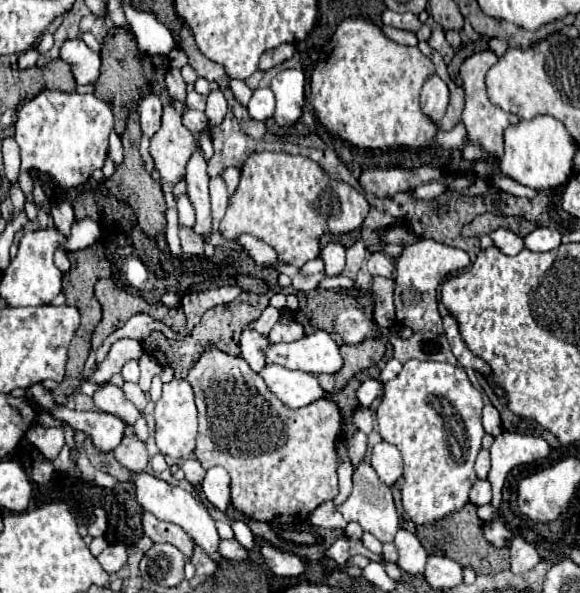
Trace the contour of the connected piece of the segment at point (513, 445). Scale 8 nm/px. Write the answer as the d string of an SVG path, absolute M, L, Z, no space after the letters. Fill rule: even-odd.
M501 432L499 436L495 436L495 442L491 446L491 472L489 472L489 482L493 486L491 506L499 508L505 476L519 464L531 464L547 458L549 448L551 446L541 436L517 432Z

